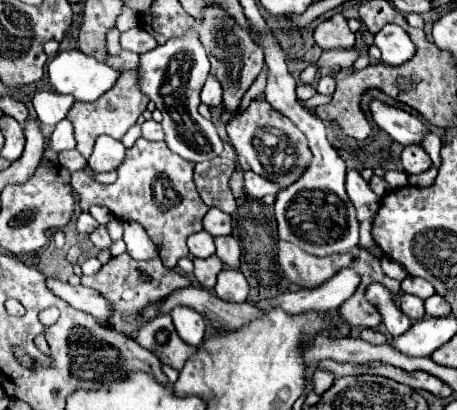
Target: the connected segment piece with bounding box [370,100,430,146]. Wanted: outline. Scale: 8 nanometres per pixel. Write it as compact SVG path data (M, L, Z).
M374 100L370 104L370 110L372 110L372 118L374 118L376 126L382 128L386 134L390 134L392 140L402 146L422 144L426 134L430 134L430 128L426 124L422 124L420 118L416 118L400 108L386 106L386 104Z

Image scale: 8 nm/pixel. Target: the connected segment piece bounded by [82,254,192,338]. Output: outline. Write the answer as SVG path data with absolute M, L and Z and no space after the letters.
M120 254L120 256L114 256L108 264L104 264L98 274L94 274L94 276L82 276L82 284L98 290L108 300L108 304L114 306L112 308L114 312L112 312L110 320L106 320L102 324L118 330L120 334L136 338L136 332L142 326L140 314L146 308L150 308L150 306L160 304L162 300L166 300L166 296L170 296L178 288L190 286L192 280L188 276L172 270L172 268L166 268L158 256L154 256L150 260L134 260L128 254Z

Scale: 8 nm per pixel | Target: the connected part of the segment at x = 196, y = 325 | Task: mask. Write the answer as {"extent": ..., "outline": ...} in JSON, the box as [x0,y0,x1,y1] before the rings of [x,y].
{"extent":[170,306,206,346],"outline":[[[176,306],[170,312],[170,316],[172,316],[172,322],[176,326],[178,336],[190,346],[200,346],[204,332],[206,332],[206,322],[204,322],[202,314],[194,312],[188,306]]]}

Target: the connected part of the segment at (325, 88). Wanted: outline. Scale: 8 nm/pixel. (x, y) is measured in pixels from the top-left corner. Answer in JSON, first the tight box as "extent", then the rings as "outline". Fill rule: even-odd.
{"extent":[316,76,336,96],"outline":[[[322,76],[322,78],[318,80],[316,92],[318,92],[318,94],[324,94],[324,96],[332,96],[332,94],[334,94],[334,86],[336,86],[336,82],[334,82],[332,76]]]}

